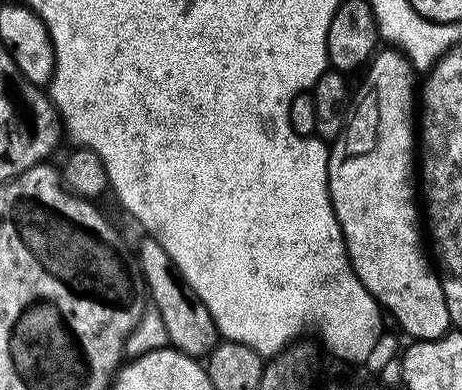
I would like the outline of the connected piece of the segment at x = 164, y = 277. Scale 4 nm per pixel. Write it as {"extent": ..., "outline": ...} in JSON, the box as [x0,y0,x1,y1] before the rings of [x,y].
{"extent":[138,236,218,360],"outline":[[[144,236],[140,242],[140,258],[138,254],[138,269],[144,279],[147,297],[156,305],[160,313],[160,322],[168,333],[171,349],[182,352],[187,358],[197,360],[207,359],[209,352],[216,347],[218,335],[216,325],[202,300],[186,284],[186,280],[178,272],[174,260],[151,236]]]}

